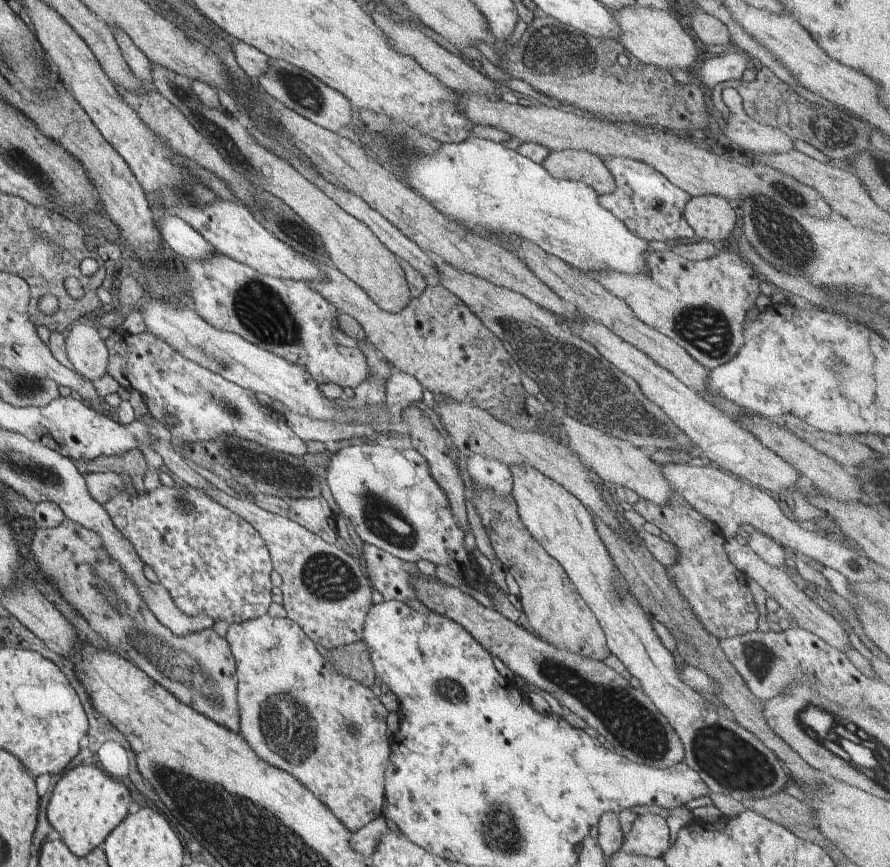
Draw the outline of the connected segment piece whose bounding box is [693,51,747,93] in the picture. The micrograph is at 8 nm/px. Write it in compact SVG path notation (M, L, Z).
M742 51L723 56L718 54L714 58L698 61L693 71L703 82L702 87L711 93L717 84L741 79L746 70L746 58L746 54Z

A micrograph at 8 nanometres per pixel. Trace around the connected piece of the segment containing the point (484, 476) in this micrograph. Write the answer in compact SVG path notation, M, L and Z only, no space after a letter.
M473 453L469 454L466 460L468 474L472 476L474 482L484 482L484 484L488 484L488 486L484 486L484 488L492 488L492 492L498 497L506 497L511 494L513 490L513 480L509 465L499 460L494 460L484 455L474 455Z

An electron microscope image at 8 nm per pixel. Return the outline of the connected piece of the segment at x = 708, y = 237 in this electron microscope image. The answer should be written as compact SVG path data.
M700 195L685 204L683 215L698 238L716 244L735 234L739 225L737 210L735 204L721 196Z

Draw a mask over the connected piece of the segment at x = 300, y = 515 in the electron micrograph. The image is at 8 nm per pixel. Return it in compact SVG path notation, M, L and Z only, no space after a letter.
M321 494L310 498L286 499L289 504L288 516L309 531L334 545L339 534L335 514Z

